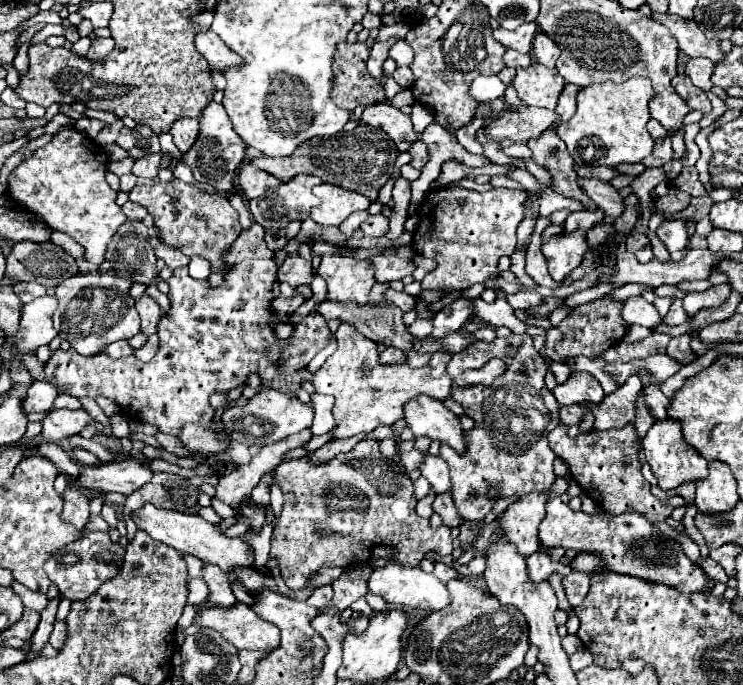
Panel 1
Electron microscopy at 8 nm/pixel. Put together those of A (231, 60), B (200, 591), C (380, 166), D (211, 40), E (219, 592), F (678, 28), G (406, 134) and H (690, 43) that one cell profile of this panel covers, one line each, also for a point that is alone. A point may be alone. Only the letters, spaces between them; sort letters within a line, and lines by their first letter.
A D
B
C
E
F H
G

